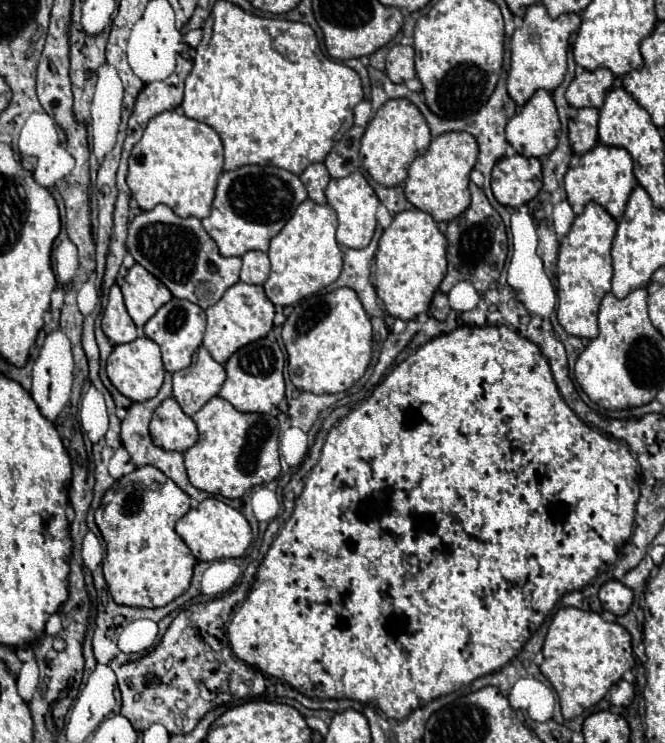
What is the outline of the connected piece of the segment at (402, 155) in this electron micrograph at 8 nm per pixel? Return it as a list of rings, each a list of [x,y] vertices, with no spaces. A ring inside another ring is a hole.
[[[407,98],[389,100],[379,108],[379,112],[369,122],[369,126],[361,138],[359,156],[361,156],[362,167],[369,172],[369,176],[377,184],[399,186],[405,182],[411,162],[429,148],[429,142],[431,142],[429,126],[427,126],[423,114],[419,112],[419,108],[415,104],[411,104]]]

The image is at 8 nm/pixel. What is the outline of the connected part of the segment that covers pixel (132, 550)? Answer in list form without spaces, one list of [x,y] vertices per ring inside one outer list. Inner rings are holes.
[[[155,466],[137,468],[131,474],[117,480],[113,496],[107,498],[105,506],[101,506],[95,512],[95,522],[107,544],[103,574],[109,584],[109,592],[117,604],[139,606],[139,608],[159,608],[169,604],[171,600],[175,600],[189,588],[193,566],[197,560],[193,558],[191,550],[181,540],[181,536],[175,532],[177,520],[185,516],[187,512],[189,512],[189,496]]]

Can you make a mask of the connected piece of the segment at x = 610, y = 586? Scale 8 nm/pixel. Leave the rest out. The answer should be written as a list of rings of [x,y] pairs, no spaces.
[[[609,580],[607,584],[601,586],[599,600],[601,600],[605,610],[613,612],[615,616],[621,616],[621,614],[625,614],[631,608],[633,592],[625,584],[621,584],[617,580]]]

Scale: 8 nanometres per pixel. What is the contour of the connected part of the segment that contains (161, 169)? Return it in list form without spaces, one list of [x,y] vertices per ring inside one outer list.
[[[169,110],[151,118],[143,138],[133,146],[129,156],[127,186],[141,210],[151,210],[157,204],[165,204],[181,218],[205,218],[211,212],[217,176],[221,172],[223,144],[219,134],[203,122]]]

